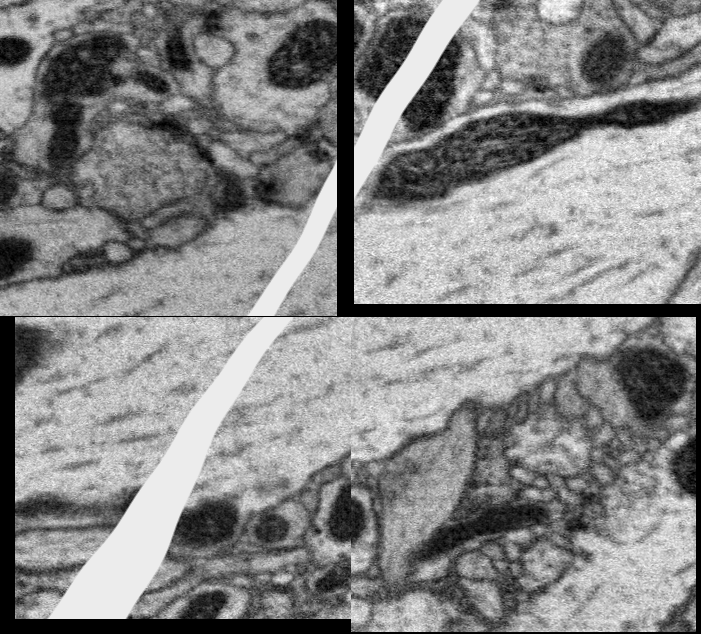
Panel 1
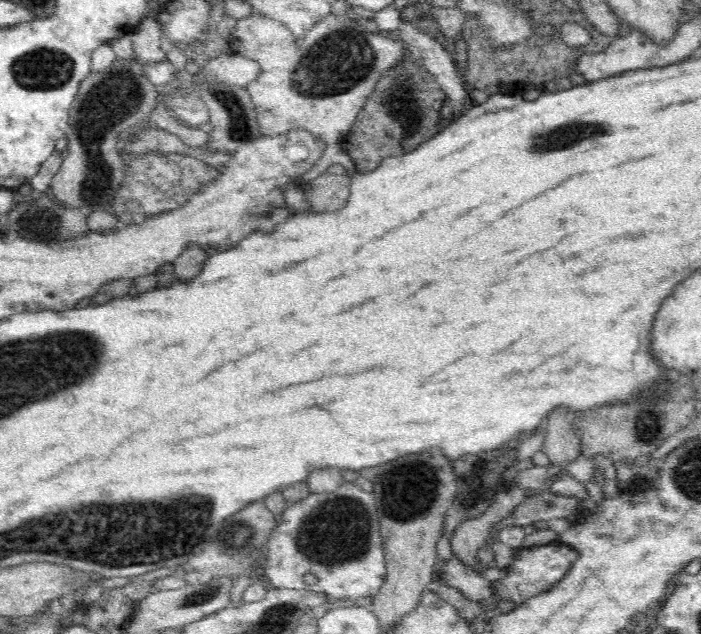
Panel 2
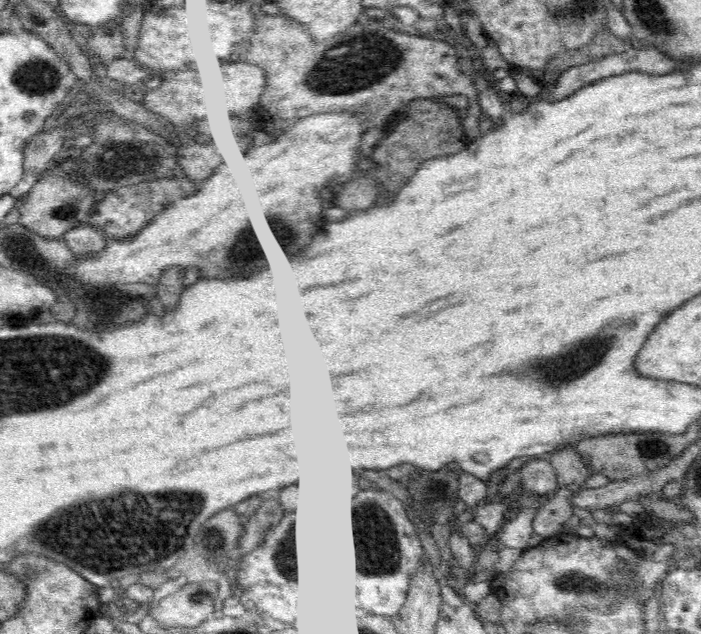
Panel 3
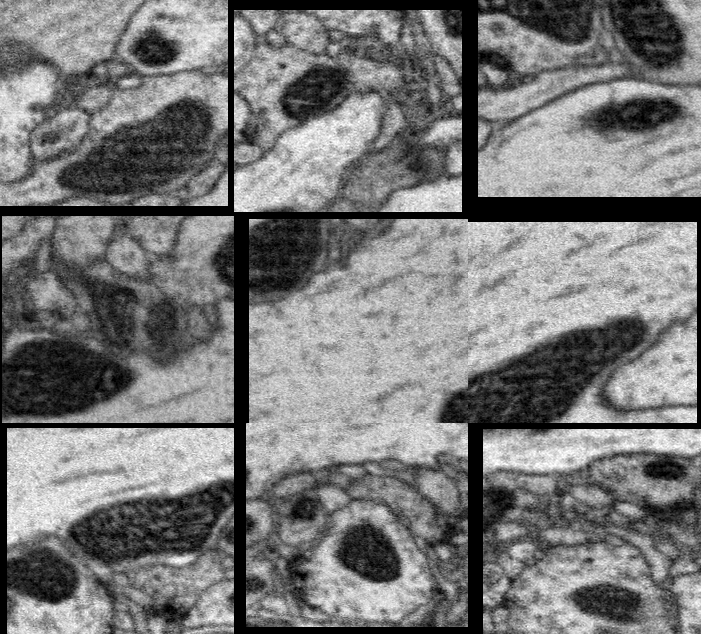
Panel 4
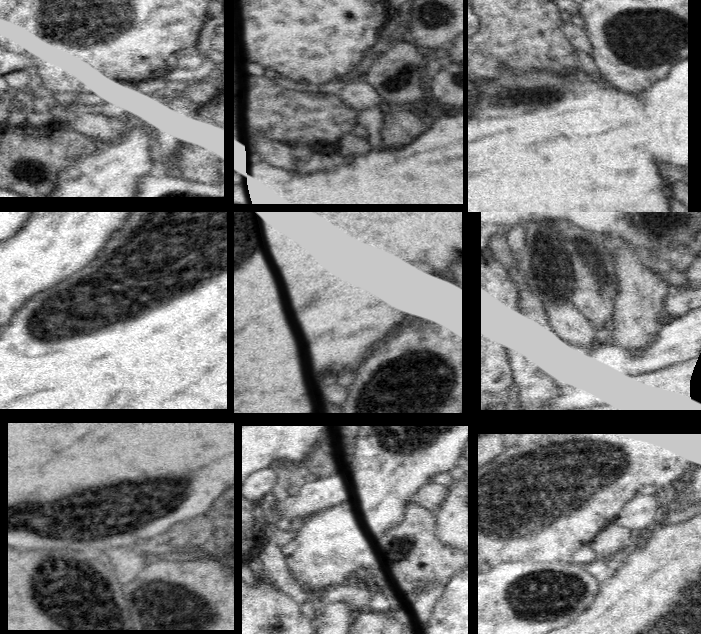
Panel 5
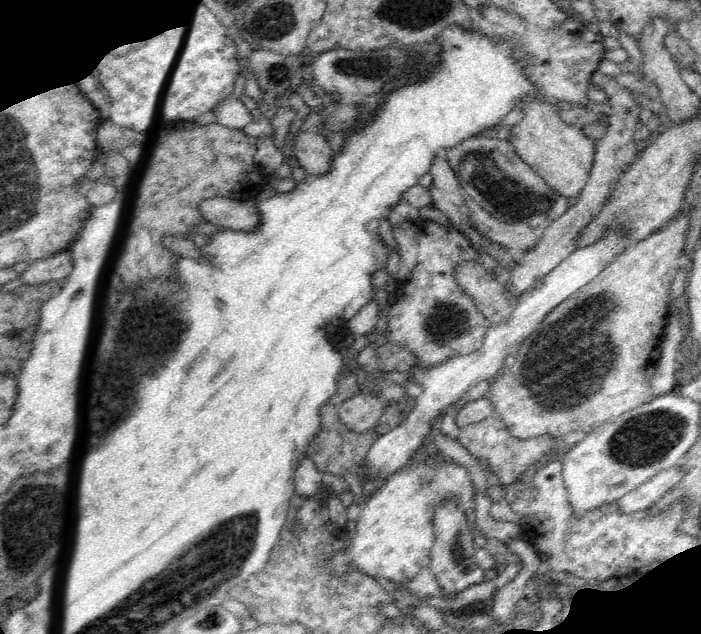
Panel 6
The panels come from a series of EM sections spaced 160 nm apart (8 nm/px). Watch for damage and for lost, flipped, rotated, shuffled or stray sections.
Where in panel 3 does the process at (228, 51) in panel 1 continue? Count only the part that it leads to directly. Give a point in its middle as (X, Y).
(187, 95)

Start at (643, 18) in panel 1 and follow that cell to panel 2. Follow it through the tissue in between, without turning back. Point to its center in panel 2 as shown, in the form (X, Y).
(595, 9)

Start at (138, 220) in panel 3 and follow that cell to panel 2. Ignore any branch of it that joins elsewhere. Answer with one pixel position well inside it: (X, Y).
(155, 186)

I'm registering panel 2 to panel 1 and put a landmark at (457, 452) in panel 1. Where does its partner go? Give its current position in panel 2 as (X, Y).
(453, 449)

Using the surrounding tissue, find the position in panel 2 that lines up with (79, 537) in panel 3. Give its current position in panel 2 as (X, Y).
(83, 536)

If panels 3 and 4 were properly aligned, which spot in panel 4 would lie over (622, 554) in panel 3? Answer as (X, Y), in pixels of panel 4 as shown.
(630, 562)

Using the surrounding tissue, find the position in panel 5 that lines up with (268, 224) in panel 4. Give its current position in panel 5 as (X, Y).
(436, 436)

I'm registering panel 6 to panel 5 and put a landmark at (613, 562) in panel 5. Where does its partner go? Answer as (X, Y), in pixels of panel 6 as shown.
(686, 386)

